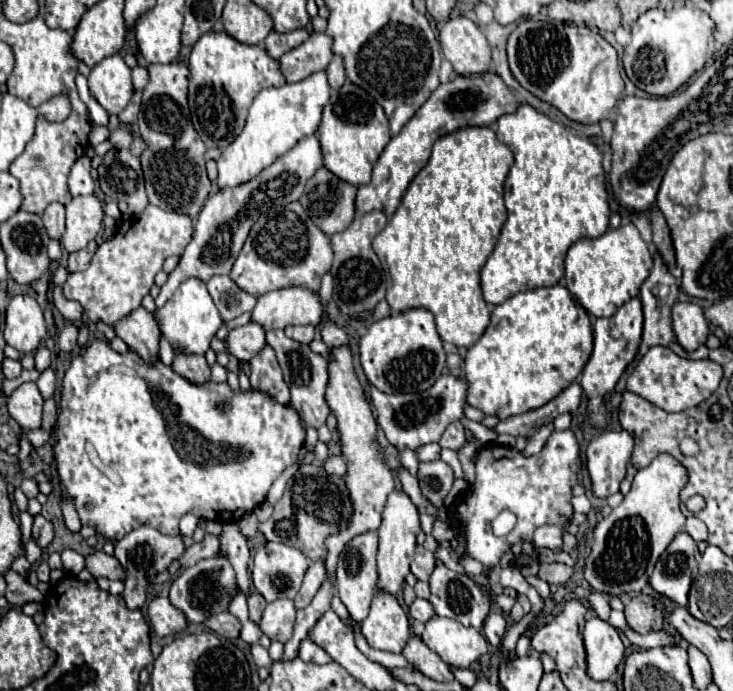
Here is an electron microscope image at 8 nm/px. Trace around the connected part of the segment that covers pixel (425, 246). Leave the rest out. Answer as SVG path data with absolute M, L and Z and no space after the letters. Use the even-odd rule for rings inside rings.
M461 127L453 133L441 135L431 151L427 165L413 177L395 215L387 227L373 239L383 268L387 268L386 301L399 313L411 307L425 307L435 315L437 333L443 341L457 347L471 347L489 325L489 307L481 295L479 271L491 255L507 209L503 205L503 183L513 167L511 149L501 143L493 127Z

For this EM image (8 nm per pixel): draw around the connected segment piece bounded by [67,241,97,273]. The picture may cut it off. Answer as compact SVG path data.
M91 241L85 249L71 253L71 255L69 255L67 269L69 269L71 273L73 273L73 271L85 271L85 269L89 267L89 263L91 263L91 259L93 259L95 251L97 251L97 243L95 243L95 241Z

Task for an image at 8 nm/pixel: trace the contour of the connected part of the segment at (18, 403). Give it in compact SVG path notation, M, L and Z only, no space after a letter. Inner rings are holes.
M35 383L19 385L7 403L11 417L27 431L41 429L43 423L43 397Z

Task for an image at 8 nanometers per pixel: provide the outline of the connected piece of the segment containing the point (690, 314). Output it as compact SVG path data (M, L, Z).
M677 301L673 305L673 331L685 351L695 351L705 345L709 327L703 317L703 309L695 303Z

